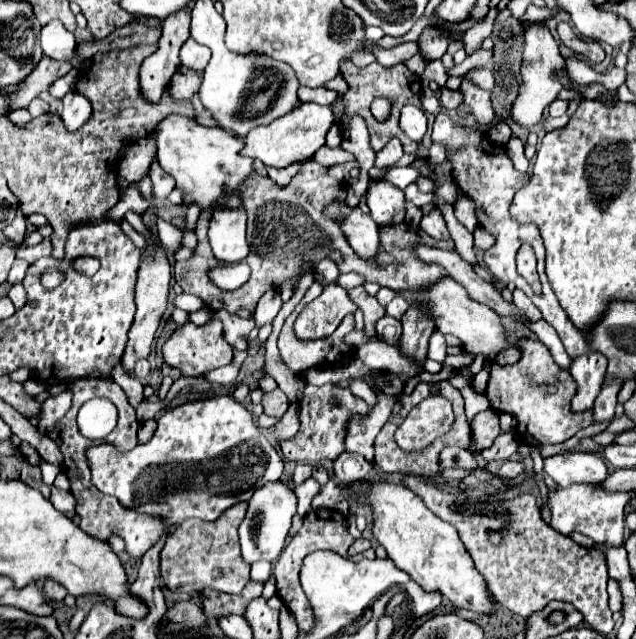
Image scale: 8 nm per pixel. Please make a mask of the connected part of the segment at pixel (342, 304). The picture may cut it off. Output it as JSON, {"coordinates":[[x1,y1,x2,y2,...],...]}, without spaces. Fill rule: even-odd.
{"coordinates":[[319,274,315,280,323,286,323,294,309,302,295,320,295,336,301,340,327,338,337,329,345,314,357,310,357,304,345,294,337,282,325,282]]}

